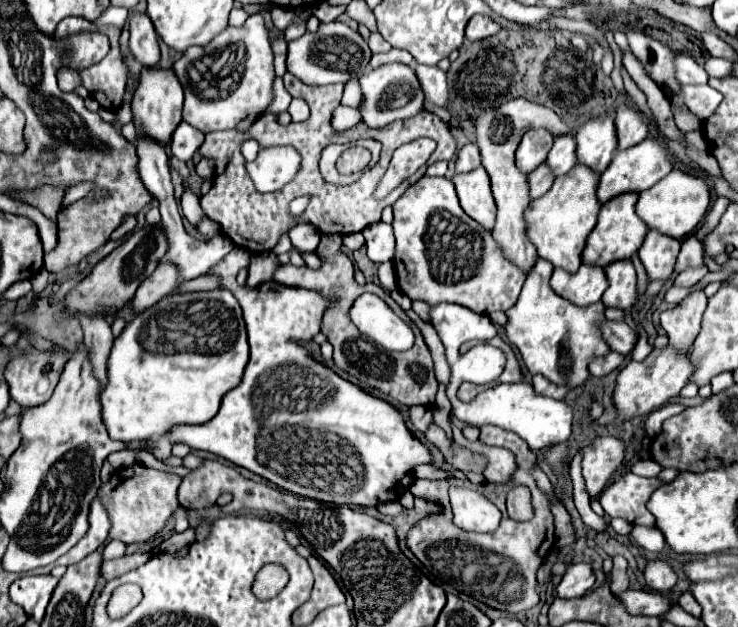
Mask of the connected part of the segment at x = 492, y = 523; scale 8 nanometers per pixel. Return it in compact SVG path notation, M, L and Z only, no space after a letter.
M451 486L451 508L453 508L453 522L471 532L491 532L497 530L501 512L493 502L487 502L487 498L471 488Z

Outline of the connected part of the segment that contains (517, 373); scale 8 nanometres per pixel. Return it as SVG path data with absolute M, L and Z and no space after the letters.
M499 336L497 338L491 338L489 344L497 344L497 348L501 348L505 352L505 358L507 358L507 364L505 364L503 374L493 384L499 384L499 382L521 382L521 368L519 368L519 362L517 362L511 346L505 344Z

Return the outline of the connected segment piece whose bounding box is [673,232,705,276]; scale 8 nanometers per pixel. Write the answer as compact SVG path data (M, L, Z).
M689 234L683 244L681 244L681 252L679 252L679 258L677 258L677 264L675 264L675 270L673 274L677 276L679 272L687 270L687 268L705 268L705 260L703 260L703 250L699 246L699 240L693 234Z

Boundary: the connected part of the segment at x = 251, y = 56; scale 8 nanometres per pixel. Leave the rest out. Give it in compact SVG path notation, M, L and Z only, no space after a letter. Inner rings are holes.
M253 14L253 16L247 18L247 22L243 26L239 26L239 28L235 28L235 26L225 28L207 46L193 46L193 48L185 50L183 56L181 56L181 60L177 60L173 64L173 72L175 72L175 76L179 78L179 82L183 84L183 90L185 90L185 108L183 108L183 120L185 122L189 122L191 126L199 128L205 134L213 132L213 130L231 130L231 128L237 130L237 132L249 130L249 126L253 126L253 122L269 108L269 104L275 98L273 96L273 80L275 80L273 50L271 50L271 36L269 36L269 30L265 26L265 18L261 14ZM233 42L243 42L245 48L247 48L247 64L245 64L245 72L243 72L243 78L241 78L237 90L233 94L229 94L229 98L225 98L225 100L217 100L217 102L199 100L193 94L193 90L189 86L189 80L187 80L189 64L193 60L203 58L209 52L221 50L223 46L233 44Z

